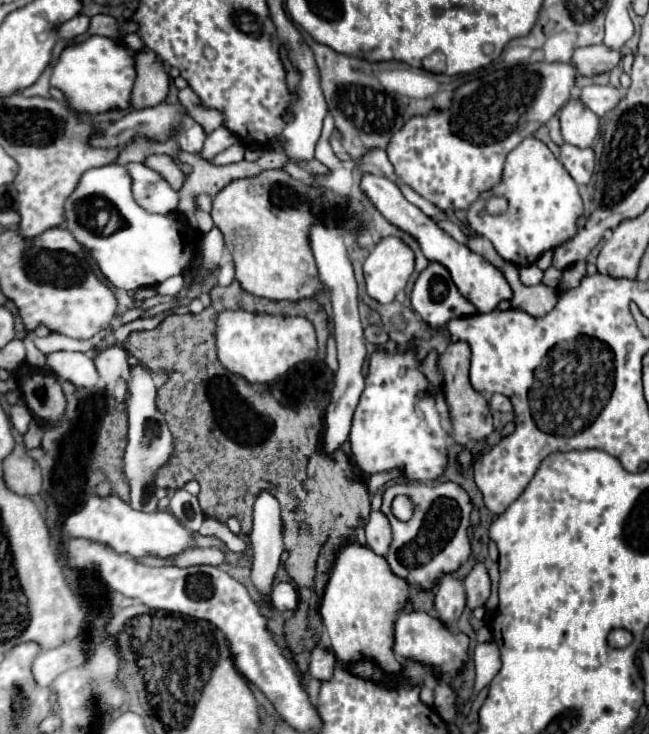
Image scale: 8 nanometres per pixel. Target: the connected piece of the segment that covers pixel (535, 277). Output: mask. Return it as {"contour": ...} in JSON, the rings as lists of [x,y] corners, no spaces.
{"contour":[[[531,264],[531,266],[525,266],[525,268],[519,270],[519,278],[521,278],[521,282],[523,282],[525,286],[535,286],[535,284],[541,282],[543,272],[541,272],[535,264]]]}

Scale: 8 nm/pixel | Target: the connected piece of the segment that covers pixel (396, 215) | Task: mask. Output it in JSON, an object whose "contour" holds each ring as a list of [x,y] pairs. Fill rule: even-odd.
{"contour":[[[365,174],[361,180],[361,188],[369,196],[369,200],[377,206],[377,210],[391,224],[399,226],[401,230],[409,232],[411,236],[415,236],[419,240],[421,250],[429,262],[437,262],[449,270],[453,284],[457,284],[457,290],[477,308],[477,312],[491,312],[497,308],[497,304],[501,300],[511,300],[513,290],[511,290],[505,274],[497,266],[493,266],[489,260],[485,260],[483,256],[471,252],[467,246],[453,240],[445,230],[439,228],[439,224],[435,220],[425,216],[415,204],[407,202],[405,196],[401,194],[399,186],[393,180],[383,178],[383,176],[375,176],[375,174]]]}

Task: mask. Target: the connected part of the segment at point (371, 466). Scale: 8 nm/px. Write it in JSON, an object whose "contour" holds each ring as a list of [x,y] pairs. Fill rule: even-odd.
{"contour":[[[415,348],[371,352],[365,390],[355,408],[349,434],[351,456],[357,470],[371,476],[399,468],[401,476],[411,482],[439,480],[449,462],[443,436],[447,436],[447,432],[435,408],[435,386],[421,372]]]}

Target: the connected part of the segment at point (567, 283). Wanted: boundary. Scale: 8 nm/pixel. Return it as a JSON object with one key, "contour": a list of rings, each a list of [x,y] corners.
{"contour":[[[577,262],[577,264],[573,264],[571,268],[567,268],[567,270],[563,272],[561,288],[573,288],[573,286],[577,286],[579,280],[581,280],[585,274],[587,274],[587,272],[585,272],[585,262]]]}

